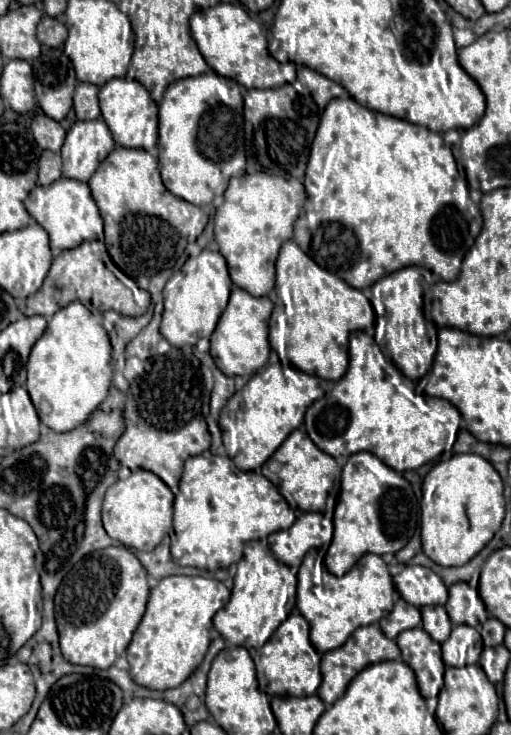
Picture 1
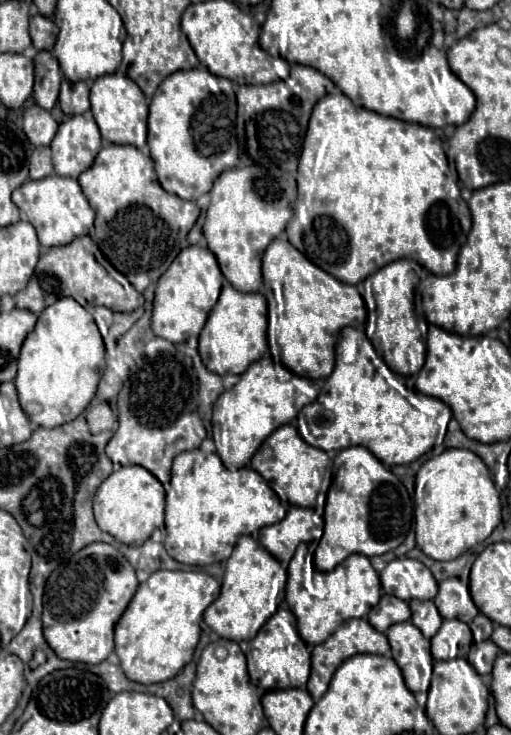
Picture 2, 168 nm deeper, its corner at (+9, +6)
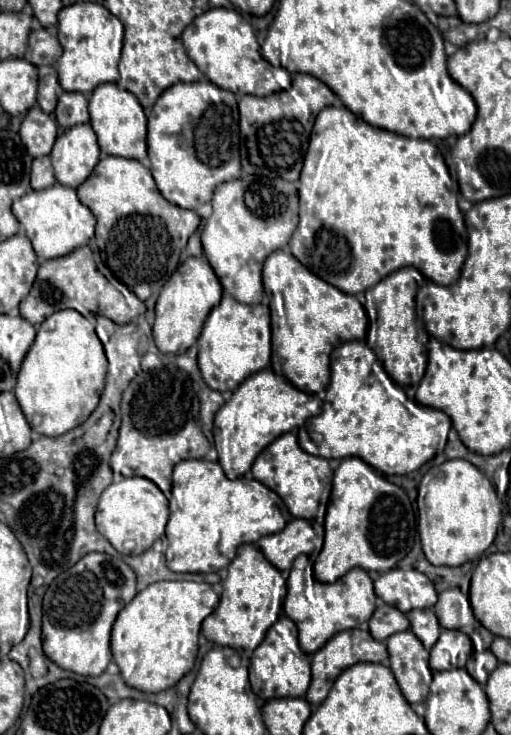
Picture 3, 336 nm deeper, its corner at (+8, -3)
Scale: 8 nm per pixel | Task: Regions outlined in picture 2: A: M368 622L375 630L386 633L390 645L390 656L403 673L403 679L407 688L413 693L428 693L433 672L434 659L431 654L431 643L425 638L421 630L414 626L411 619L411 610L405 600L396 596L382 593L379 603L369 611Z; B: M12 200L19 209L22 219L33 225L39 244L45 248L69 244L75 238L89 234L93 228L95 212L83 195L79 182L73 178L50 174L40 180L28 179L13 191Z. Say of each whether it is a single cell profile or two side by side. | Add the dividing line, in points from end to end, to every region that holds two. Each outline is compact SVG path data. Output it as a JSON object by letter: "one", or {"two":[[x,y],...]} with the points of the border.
{"A":{"two":[[409,620],[406,619],[394,623],[386,633]]},"B":"one"}

